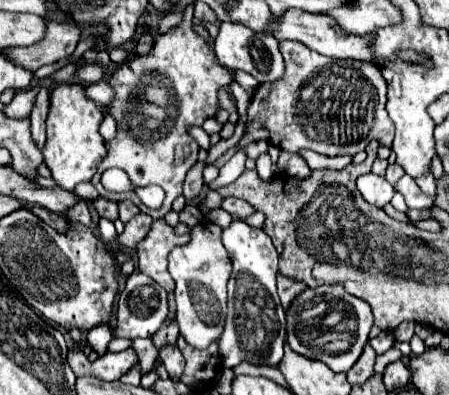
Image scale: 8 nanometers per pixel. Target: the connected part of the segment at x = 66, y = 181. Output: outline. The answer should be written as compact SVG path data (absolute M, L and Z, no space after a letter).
M56 85L52 89L52 109L50 109L48 119L46 119L46 143L44 143L42 155L44 155L44 165L50 169L52 179L60 189L74 191L74 187L78 183L90 181L92 175L96 173L100 159L106 155L104 139L98 133L98 125L102 119L104 119L102 109L84 95L84 87L80 87L80 85Z

